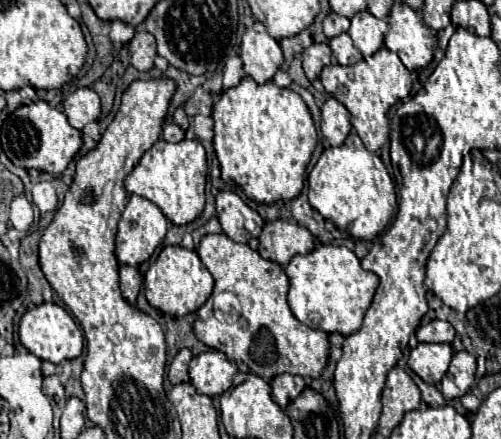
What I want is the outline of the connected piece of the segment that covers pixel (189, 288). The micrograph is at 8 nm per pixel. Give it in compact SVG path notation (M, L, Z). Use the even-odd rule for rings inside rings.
M180 245L164 247L158 259L150 265L150 269L144 275L144 293L148 303L172 317L184 317L188 313L198 311L212 295L212 287L214 279L200 261L200 257L196 255L196 251L184 249Z

